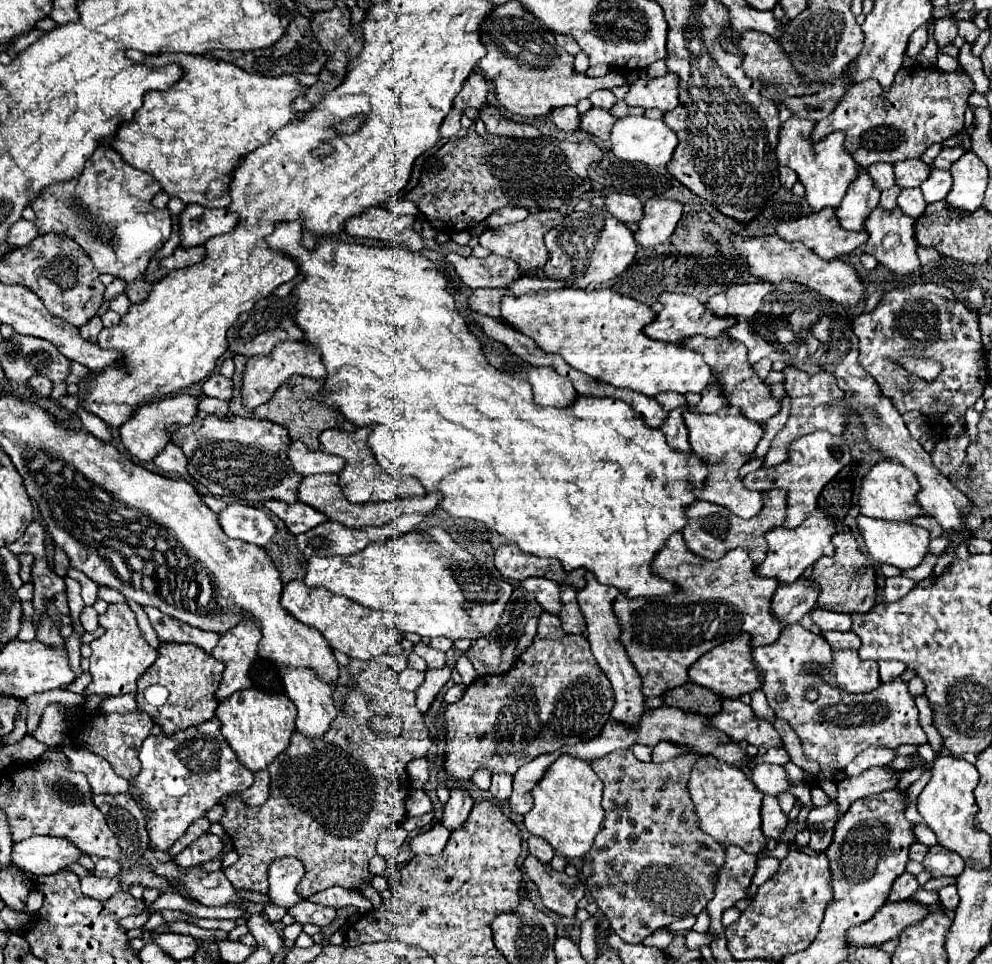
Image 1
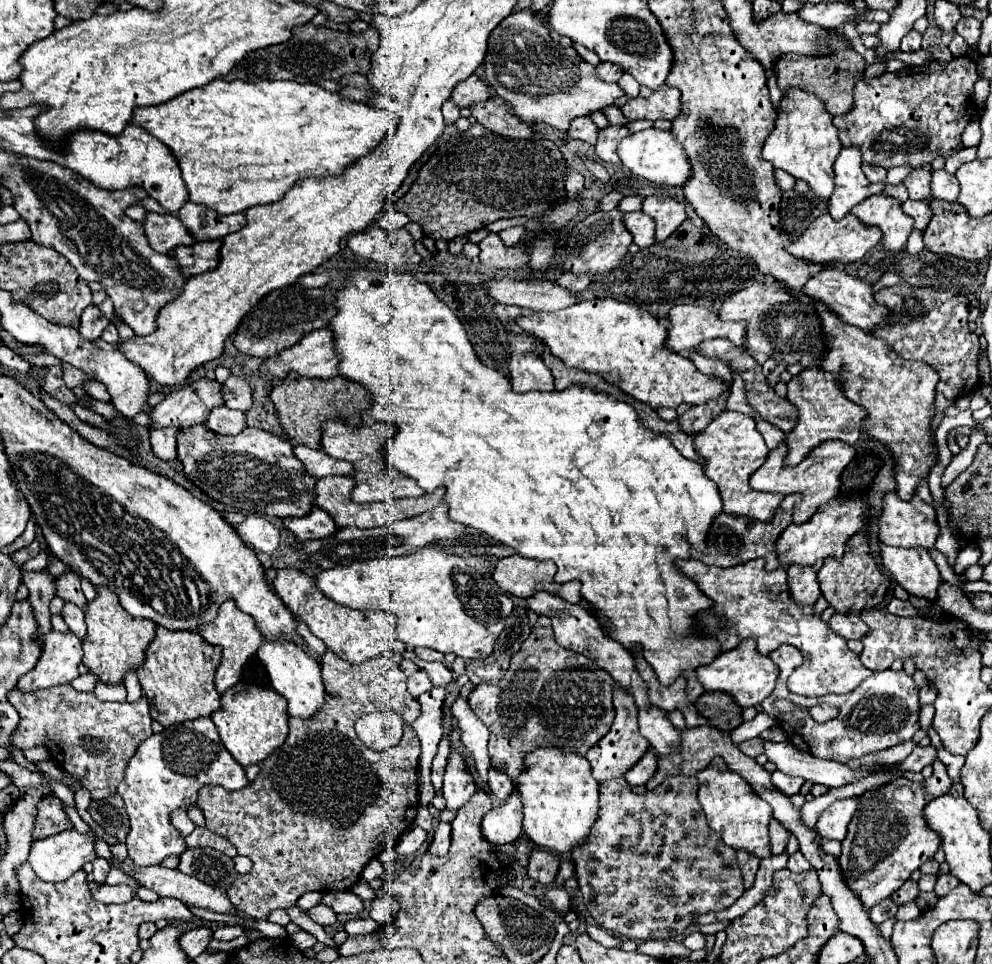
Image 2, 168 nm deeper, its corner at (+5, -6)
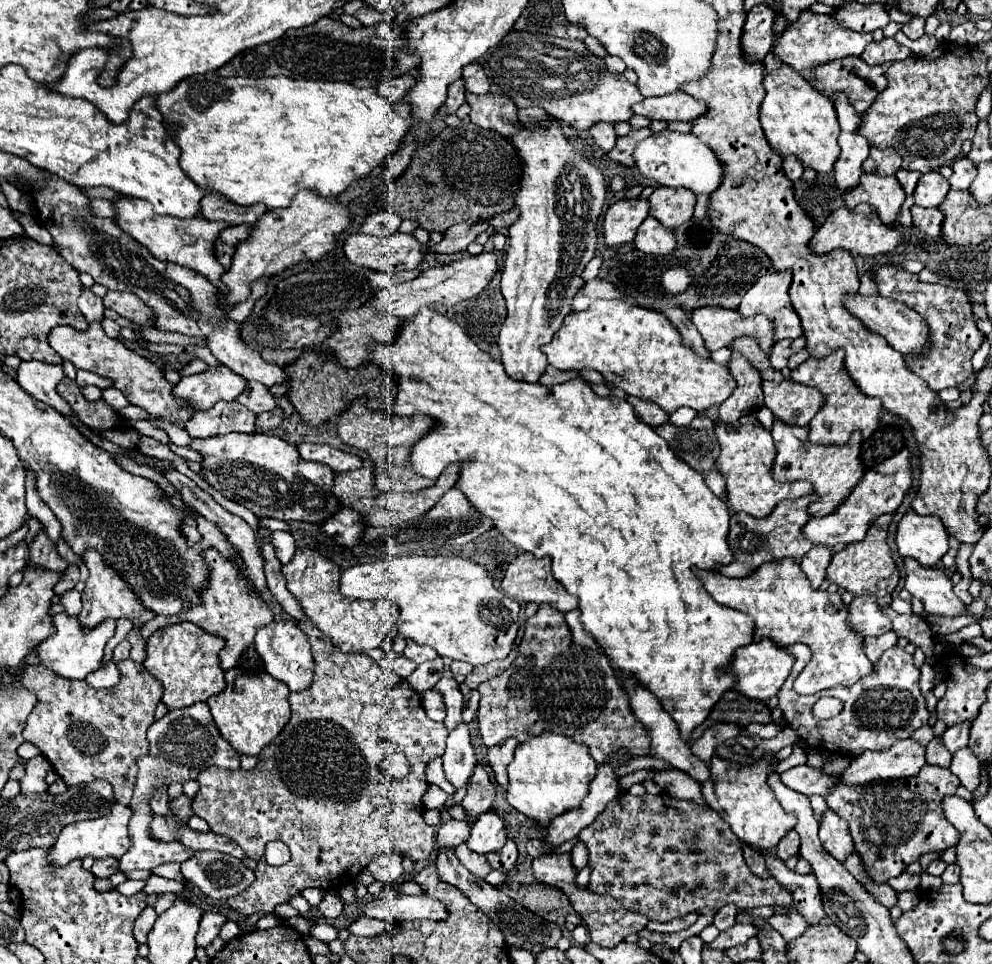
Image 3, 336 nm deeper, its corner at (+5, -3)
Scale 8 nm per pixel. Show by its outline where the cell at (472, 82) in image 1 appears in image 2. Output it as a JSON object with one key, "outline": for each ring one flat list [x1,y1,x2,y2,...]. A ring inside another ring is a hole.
{"outline":[[476,74,460,82,452,92,452,102,458,108,468,108,474,102,484,102,490,98,490,86]]}

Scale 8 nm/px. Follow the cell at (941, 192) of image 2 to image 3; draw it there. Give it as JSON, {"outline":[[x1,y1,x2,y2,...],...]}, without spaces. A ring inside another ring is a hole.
{"outline":[[966,157,956,159,952,163,952,169,954,169,954,173,948,179,952,189,968,189,968,185,972,185,972,181,976,179,976,165,972,161,968,161]]}

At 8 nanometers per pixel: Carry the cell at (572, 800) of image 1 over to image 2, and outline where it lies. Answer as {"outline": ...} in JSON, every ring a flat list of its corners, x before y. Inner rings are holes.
{"outline":[[538,748,526,756,526,770,516,778,516,786,524,804,524,832,526,836,544,850,556,854,570,854,572,848,584,844,588,832,598,816,598,782,592,776,590,762,578,754,562,754,556,748]]}

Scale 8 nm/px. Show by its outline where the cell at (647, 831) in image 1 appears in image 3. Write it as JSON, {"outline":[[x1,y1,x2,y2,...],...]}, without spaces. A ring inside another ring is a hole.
{"outline":[[622,791,578,837,590,851,588,865,592,867,592,875,588,889,598,895,610,895,626,909,638,911,652,921,664,923,700,907,722,907,726,903,736,903,740,909,762,905,780,905,788,911,796,909,792,893,784,885,772,881,772,877,760,879,748,869,746,861,742,861,742,843,728,829,728,823,714,809,700,807,692,801,678,801,666,793,634,797]]}

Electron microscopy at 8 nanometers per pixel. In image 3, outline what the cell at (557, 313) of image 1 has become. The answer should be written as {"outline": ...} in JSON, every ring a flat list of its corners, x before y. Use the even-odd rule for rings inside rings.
{"outline":[[602,299,588,311,568,315,560,331,556,331,552,341,542,349,552,367,596,369,608,383,614,383,616,389,626,395,654,401,668,413,682,405,688,405,698,413,712,405,722,405,736,387,728,367,714,363,710,357,700,357,684,345,678,329,664,313,626,301]]}

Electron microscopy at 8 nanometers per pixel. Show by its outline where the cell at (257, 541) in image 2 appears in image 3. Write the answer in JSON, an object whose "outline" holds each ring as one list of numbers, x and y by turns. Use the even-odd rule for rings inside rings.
{"outline":[[274,531,272,533,272,545,276,549,276,557,280,559,282,565,286,565,292,557,294,557,294,551,296,551,296,541,290,533,284,533,284,531]]}

